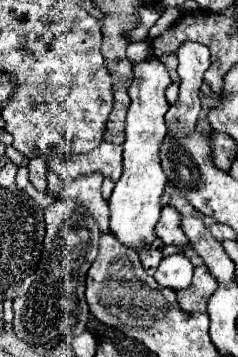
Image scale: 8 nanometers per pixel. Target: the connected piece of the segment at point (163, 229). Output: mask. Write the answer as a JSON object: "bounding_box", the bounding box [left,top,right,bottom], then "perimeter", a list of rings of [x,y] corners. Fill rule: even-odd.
{"bounding_box":[156,205,188,245],"perimeter":[[[172,205],[162,207],[162,217],[156,225],[156,235],[164,245],[188,245],[188,237],[180,225],[180,213]]]}

